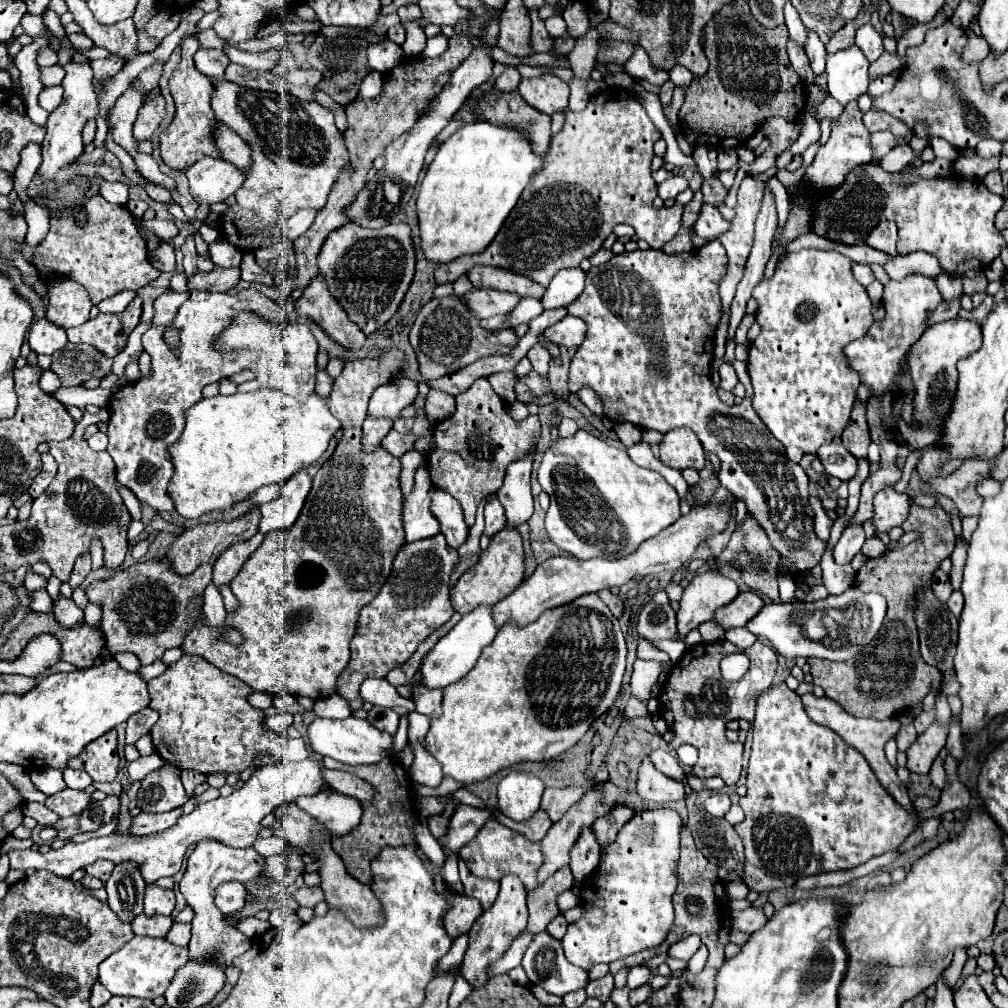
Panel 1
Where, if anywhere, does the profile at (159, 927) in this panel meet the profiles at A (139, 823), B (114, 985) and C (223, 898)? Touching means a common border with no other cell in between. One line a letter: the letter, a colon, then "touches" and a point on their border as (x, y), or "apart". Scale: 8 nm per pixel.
A: apart
B: touches (150, 936)
C: apart

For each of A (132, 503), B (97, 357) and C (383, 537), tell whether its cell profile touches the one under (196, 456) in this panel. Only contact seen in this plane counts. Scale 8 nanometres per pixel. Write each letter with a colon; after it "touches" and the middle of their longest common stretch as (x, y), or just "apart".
A: apart
B: apart
C: touches (332, 413)

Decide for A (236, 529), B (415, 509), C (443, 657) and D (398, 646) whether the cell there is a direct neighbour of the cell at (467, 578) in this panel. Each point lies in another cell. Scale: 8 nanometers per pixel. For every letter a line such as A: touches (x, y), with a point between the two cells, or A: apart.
A: apart
B: apart
C: touches (476, 607)
D: touches (450, 599)

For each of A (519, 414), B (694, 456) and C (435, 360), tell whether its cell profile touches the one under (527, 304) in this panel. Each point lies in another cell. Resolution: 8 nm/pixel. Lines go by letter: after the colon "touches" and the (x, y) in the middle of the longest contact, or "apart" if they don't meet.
A: apart
B: apart
C: touches (505, 329)

